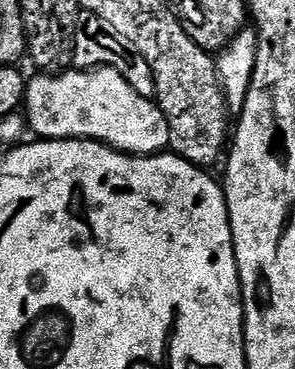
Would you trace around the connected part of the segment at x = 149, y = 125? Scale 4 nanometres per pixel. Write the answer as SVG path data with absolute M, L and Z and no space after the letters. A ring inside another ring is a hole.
M67 70L62 74L43 72L26 83L25 117L28 129L42 140L98 140L130 156L155 156L169 148L169 123L156 101L143 98L118 71Z

